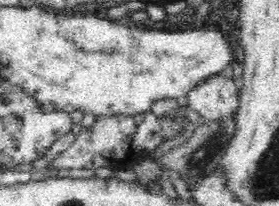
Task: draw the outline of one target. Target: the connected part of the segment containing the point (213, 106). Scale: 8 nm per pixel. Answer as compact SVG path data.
M218 74L189 91L186 99L205 122L229 121L238 112L240 87L235 77Z

